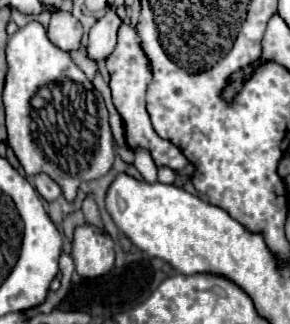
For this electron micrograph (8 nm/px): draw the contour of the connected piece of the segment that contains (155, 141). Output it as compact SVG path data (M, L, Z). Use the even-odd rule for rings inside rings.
M122 23L120 29L118 29L117 44L114 52L106 59L106 69L110 73L110 89L112 89L112 101L118 109L118 113L122 115L122 121L124 121L124 131L126 131L126 143L136 149L136 147L144 147L152 153L152 159L154 163L160 167L160 165L166 165L174 171L180 171L188 165L188 159L182 155L182 151L172 145L170 141L164 141L162 137L158 137L158 133L154 131L152 123L150 123L150 117L148 117L148 111L146 111L146 85L152 77L150 73L150 63L138 43L138 35L136 31Z

